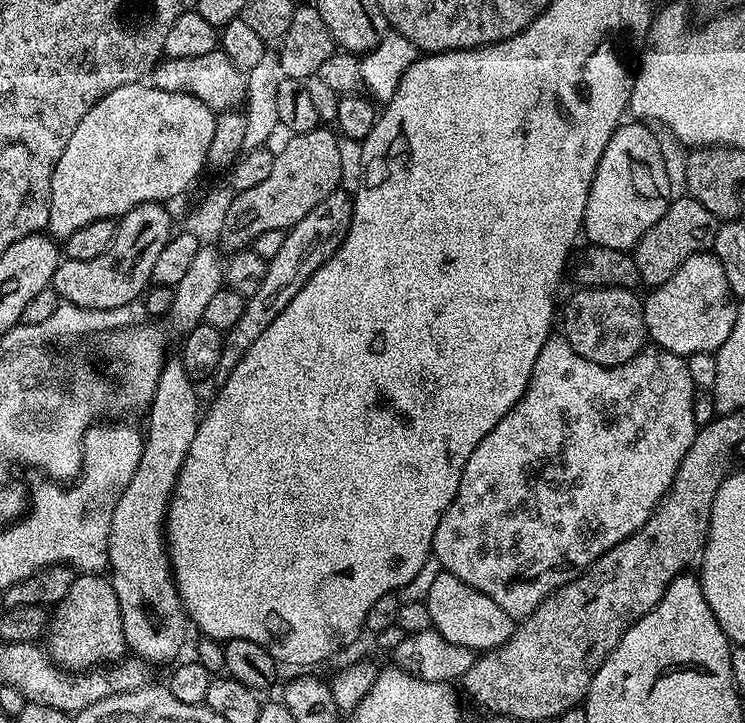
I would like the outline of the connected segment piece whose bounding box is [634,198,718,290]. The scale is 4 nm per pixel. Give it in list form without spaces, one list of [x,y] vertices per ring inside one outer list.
[[[691,198],[683,199],[673,199],[666,214],[662,214],[662,218],[658,218],[658,222],[654,222],[654,226],[650,226],[650,230],[646,230],[646,234],[636,243],[634,257],[640,275],[639,283],[646,286],[645,289],[662,286],[662,282],[666,282],[666,278],[670,278],[670,274],[674,274],[674,270],[686,262],[686,258],[709,251],[714,242],[718,227],[716,216],[710,214],[702,202]]]

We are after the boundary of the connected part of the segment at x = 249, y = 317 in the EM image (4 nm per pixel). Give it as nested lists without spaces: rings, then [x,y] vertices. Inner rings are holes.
[[[337,190],[322,198],[322,202],[318,202],[318,206],[314,206],[314,210],[310,210],[310,214],[302,218],[302,222],[285,231],[278,254],[274,254],[268,261],[268,273],[266,278],[262,278],[262,286],[258,286],[256,293],[245,299],[238,322],[234,322],[234,326],[230,326],[224,333],[222,359],[216,367],[217,381],[223,382],[232,373],[234,366],[242,362],[246,350],[250,350],[254,341],[265,332],[266,326],[270,326],[270,322],[274,322],[274,318],[278,318],[282,310],[286,310],[290,298],[294,298],[294,294],[298,294],[298,290],[306,286],[314,270],[318,270],[318,266],[325,264],[340,249],[351,221],[352,196],[344,193],[344,190]]]

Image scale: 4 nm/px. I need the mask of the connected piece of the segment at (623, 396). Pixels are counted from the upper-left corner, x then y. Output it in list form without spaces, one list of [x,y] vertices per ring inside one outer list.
[[[563,335],[549,336],[538,353],[538,362],[534,362],[534,370],[522,398],[508,411],[506,418],[502,418],[502,422],[498,422],[498,426],[494,426],[494,430],[490,430],[490,434],[478,442],[474,454],[470,454],[466,470],[462,470],[458,494],[434,530],[432,556],[440,563],[443,571],[454,574],[454,578],[462,578],[466,586],[474,586],[474,590],[486,594],[486,598],[494,598],[494,602],[498,602],[498,606],[502,606],[502,610],[506,610],[513,621],[523,620],[554,590],[566,586],[585,572],[599,556],[606,554],[606,550],[630,538],[630,534],[638,531],[650,518],[650,514],[654,514],[661,498],[668,493],[668,487],[674,482],[674,474],[678,474],[678,466],[682,458],[686,458],[686,450],[690,450],[696,437],[698,427],[694,422],[694,400],[697,391],[690,378],[687,359],[678,354],[670,354],[665,348],[648,346],[630,358],[630,362],[603,368],[598,366],[598,362],[582,358]]]

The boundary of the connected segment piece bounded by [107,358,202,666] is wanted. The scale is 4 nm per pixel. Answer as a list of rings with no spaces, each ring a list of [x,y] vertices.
[[[178,358],[165,359],[162,372],[158,374],[158,390],[151,404],[146,409],[148,415],[148,432],[143,433],[144,449],[138,462],[138,470],[134,470],[134,478],[122,490],[116,500],[114,514],[110,522],[108,535],[108,566],[110,579],[114,586],[114,594],[118,594],[118,606],[122,610],[122,630],[127,651],[133,657],[147,660],[149,665],[157,666],[163,660],[175,661],[184,648],[184,639],[188,636],[190,621],[184,604],[172,578],[172,559],[168,557],[166,539],[166,521],[168,504],[172,500],[172,492],[176,488],[176,479],[180,477],[182,462],[190,450],[190,442],[194,442],[194,434],[202,419],[202,403],[196,397],[197,385],[186,374],[182,362]]]

